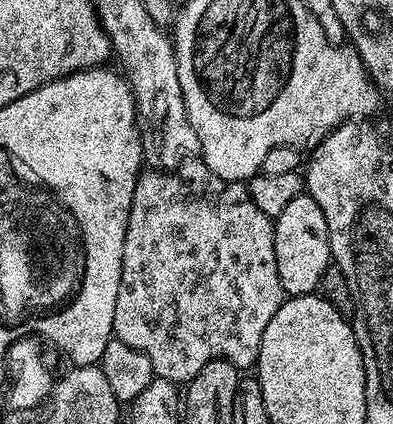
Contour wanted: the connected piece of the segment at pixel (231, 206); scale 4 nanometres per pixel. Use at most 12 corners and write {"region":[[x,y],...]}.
{"region":[[201,160],[136,180],[114,338],[253,367],[274,219]]}

